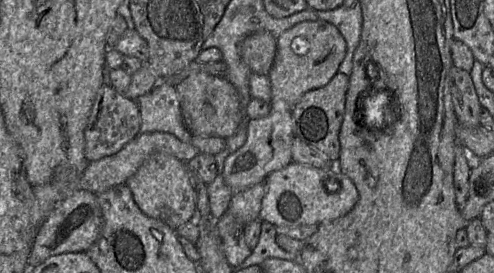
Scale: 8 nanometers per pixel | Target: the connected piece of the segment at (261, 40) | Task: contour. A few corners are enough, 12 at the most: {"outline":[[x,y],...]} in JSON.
{"outline":[[260,31],[239,46],[252,73],[269,75],[277,38]]}

